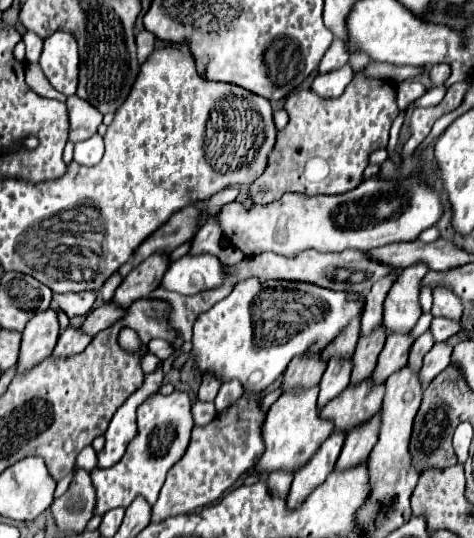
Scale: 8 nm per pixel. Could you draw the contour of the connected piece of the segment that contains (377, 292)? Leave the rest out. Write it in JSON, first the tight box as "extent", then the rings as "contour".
{"extent":[361,278,395,336],"contour":[[[383,278],[367,294],[367,304],[365,304],[365,310],[363,310],[363,316],[361,316],[361,336],[369,336],[375,328],[381,326],[383,300],[385,300],[385,296],[387,296],[393,280],[395,278]]]}

